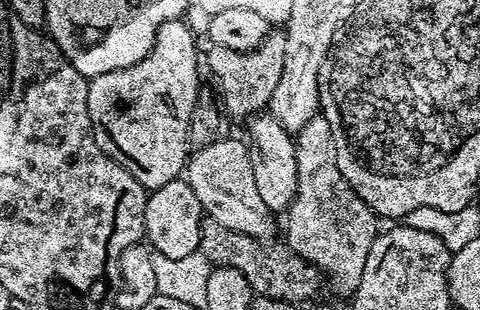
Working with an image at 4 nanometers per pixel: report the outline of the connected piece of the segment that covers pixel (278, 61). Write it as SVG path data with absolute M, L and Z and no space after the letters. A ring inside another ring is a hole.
M278 34L269 35L268 39L254 49L252 52L239 52L238 50L230 50L224 46L212 44L209 47L207 56L206 52L206 68L213 72L220 79L220 96L222 107L233 121L244 120L263 113L265 109L272 103L272 95L274 90L278 90L278 78L282 78L282 66L284 65L284 36Z

